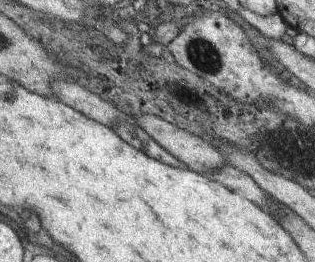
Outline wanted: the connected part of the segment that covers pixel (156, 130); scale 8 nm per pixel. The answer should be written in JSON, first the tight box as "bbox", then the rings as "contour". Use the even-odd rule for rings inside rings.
{"bbox":[136,114,223,175],"contour":[[[141,114],[136,123],[145,130],[165,151],[185,161],[191,170],[209,175],[223,165],[223,157],[199,137],[185,133],[183,128],[167,123],[165,118],[155,114]]]}

